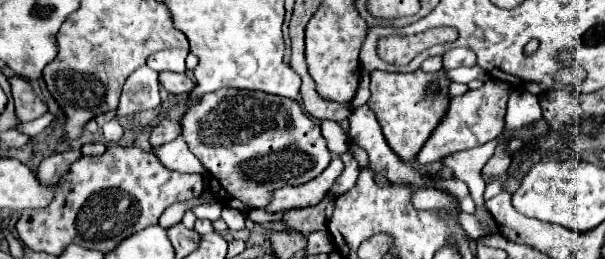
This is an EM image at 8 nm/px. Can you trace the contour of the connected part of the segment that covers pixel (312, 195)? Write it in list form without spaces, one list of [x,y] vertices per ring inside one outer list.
[[[334,158],[320,176],[316,176],[312,182],[306,182],[302,186],[284,186],[280,190],[274,190],[272,202],[264,208],[268,214],[276,214],[290,208],[310,208],[322,202],[322,198],[330,192],[332,184],[342,174],[344,164],[340,158]]]

